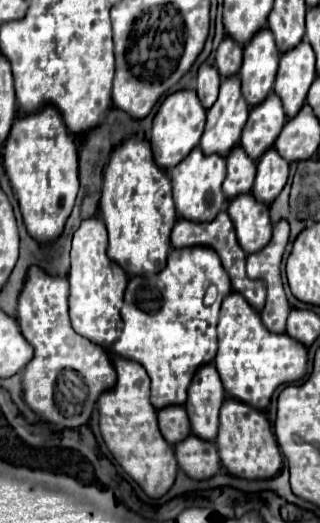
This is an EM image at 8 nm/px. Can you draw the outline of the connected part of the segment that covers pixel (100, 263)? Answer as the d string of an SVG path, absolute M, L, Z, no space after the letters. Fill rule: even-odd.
M92 217L80 223L80 227L74 233L72 249L70 249L70 271L68 271L68 283L70 283L70 319L72 327L78 335L90 339L92 343L108 349L116 343L122 331L122 297L128 283L126 273L122 267L108 259L108 235L104 221L100 217Z

